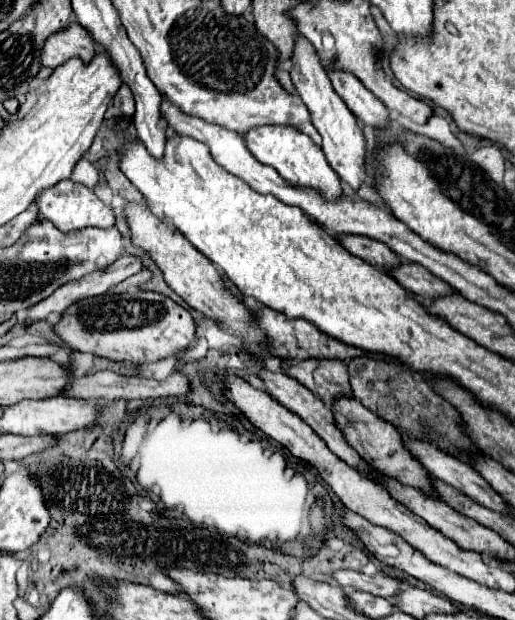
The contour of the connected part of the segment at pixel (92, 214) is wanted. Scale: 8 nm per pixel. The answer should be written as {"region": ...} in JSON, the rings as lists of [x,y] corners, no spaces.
{"region":[[[72,179],[60,181],[60,185],[54,185],[52,189],[46,189],[44,193],[40,193],[40,197],[36,199],[40,213],[44,219],[52,221],[60,231],[70,233],[70,231],[80,231],[84,227],[100,227],[100,229],[110,229],[114,227],[114,217],[112,217],[112,209],[106,207],[92,189],[74,183]]]}

